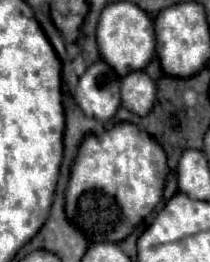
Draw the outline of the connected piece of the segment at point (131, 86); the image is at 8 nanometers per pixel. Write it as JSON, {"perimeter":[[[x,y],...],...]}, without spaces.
{"perimeter":[[[132,72],[122,78],[122,106],[144,116],[150,112],[156,98],[156,86],[146,72]]]}

